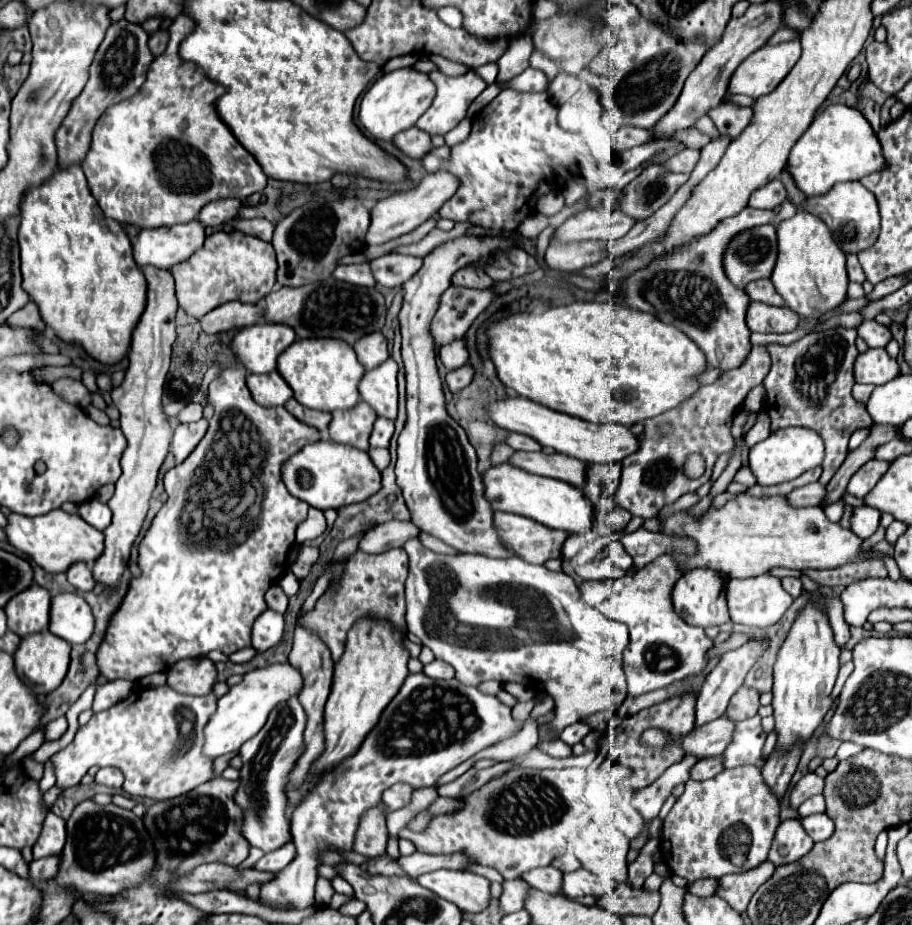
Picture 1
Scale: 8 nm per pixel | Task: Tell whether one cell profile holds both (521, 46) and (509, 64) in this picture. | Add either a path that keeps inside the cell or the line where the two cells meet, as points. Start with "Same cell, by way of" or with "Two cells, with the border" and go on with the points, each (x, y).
Same cell, by way of (514, 56)

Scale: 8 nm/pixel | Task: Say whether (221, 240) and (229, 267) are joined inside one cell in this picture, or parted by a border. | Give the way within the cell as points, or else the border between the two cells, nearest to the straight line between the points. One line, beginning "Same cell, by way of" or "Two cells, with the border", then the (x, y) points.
Same cell, by way of (229, 252)

